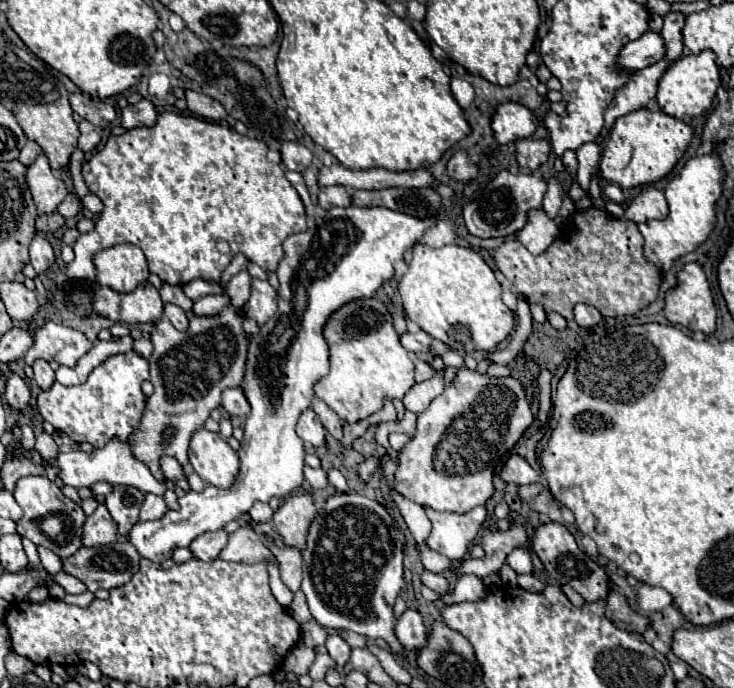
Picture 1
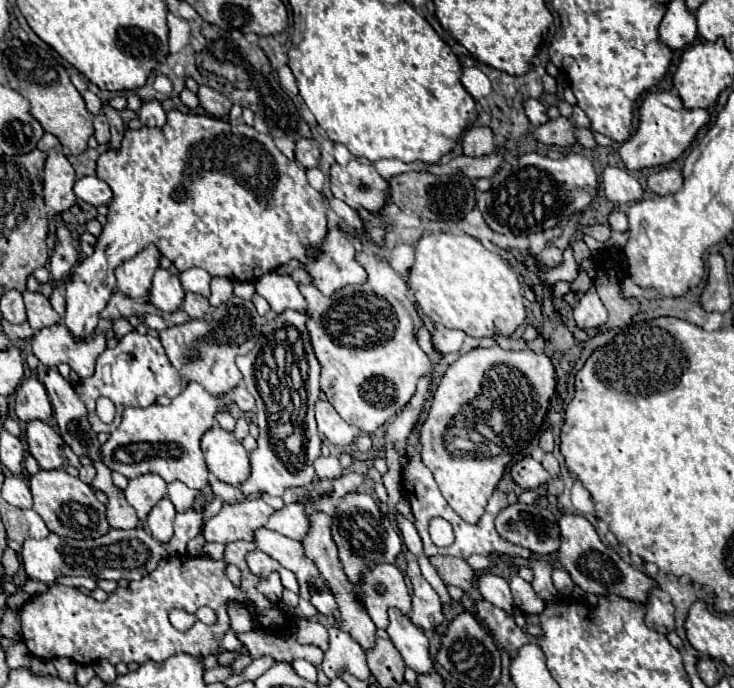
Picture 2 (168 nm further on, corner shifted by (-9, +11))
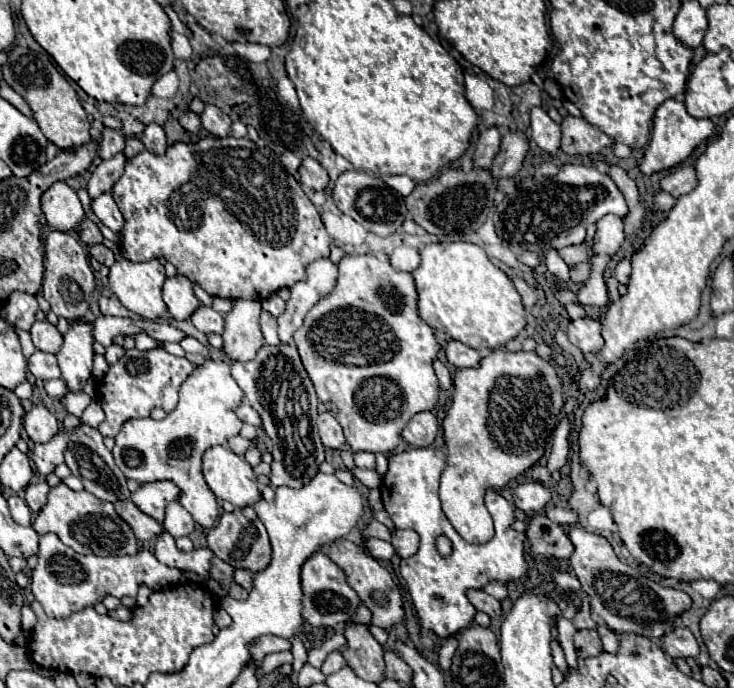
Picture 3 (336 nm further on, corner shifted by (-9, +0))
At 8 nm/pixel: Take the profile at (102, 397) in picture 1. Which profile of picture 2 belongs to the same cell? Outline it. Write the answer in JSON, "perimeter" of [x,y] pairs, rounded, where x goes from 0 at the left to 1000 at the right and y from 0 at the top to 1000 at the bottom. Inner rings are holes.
{"perimeter":[[[176,483],[173,488],[168,488],[162,494],[162,500],[157,506],[143,509],[132,520],[129,544],[124,549],[119,549],[119,552],[110,552],[102,561],[102,570],[108,573],[108,578],[116,584],[119,596],[121,596],[121,613],[124,613],[129,628],[154,628],[162,619],[162,613],[165,613],[168,596],[176,593],[176,590],[200,593],[217,576],[238,578],[247,567],[249,567],[249,552],[247,552],[244,541],[236,535],[236,529],[230,526],[217,491],[203,488],[203,485],[189,485],[189,483]],[[135,576],[149,578],[157,587],[157,593],[159,593],[157,610],[151,616],[140,616],[132,608],[129,584],[132,584]]]}

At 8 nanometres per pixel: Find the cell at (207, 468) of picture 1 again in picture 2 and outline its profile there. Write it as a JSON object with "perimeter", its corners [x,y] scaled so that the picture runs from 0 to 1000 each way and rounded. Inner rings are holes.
{"perimeter":[[[287,622],[274,640],[274,654],[287,689],[315,706],[328,706],[339,689],[339,657],[331,645],[304,622]]]}

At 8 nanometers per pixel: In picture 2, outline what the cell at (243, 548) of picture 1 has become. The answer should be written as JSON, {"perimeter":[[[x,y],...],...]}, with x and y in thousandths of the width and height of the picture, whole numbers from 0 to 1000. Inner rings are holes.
{"perimeter":[[[364,767],[350,770],[350,797],[369,811],[375,811],[383,823],[396,828],[405,837],[407,846],[407,866],[421,872],[424,869],[424,855],[429,858],[443,858],[446,846],[432,828],[429,817],[416,808],[413,791],[405,785],[394,785],[391,779],[383,779],[377,773],[366,773]]]}

